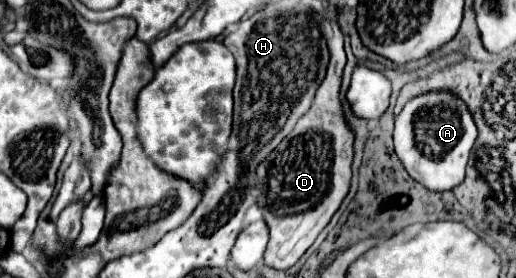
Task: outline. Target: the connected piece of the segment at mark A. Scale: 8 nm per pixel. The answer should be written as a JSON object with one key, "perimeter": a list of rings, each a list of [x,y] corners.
{"perimeter":[[[430,92],[410,100],[394,128],[394,148],[406,172],[432,192],[454,190],[464,180],[470,148],[478,136],[474,120],[462,100],[448,92]]]}

